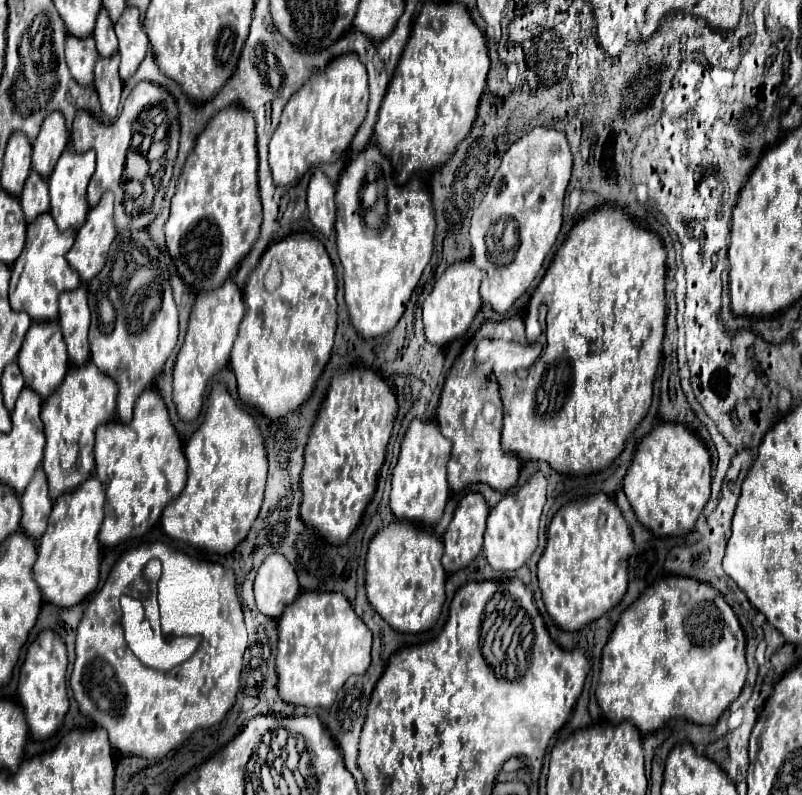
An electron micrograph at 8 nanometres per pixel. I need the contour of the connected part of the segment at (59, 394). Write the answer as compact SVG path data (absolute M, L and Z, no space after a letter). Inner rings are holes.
M92 362L70 368L64 382L56 388L56 392L44 400L42 404L42 422L44 422L44 460L42 468L48 478L50 498L56 500L60 494L74 490L92 474L94 468L94 430L98 424L114 418L116 412L116 382L108 378L108 374L96 370Z

